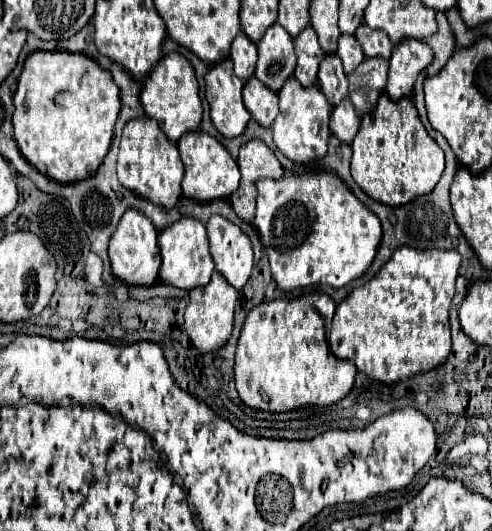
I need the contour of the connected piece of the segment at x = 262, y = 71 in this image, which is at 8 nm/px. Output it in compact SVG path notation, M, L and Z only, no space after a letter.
M273 24L257 44L259 62L255 76L273 92L277 92L295 70L295 52L293 38L281 28L281 24Z

